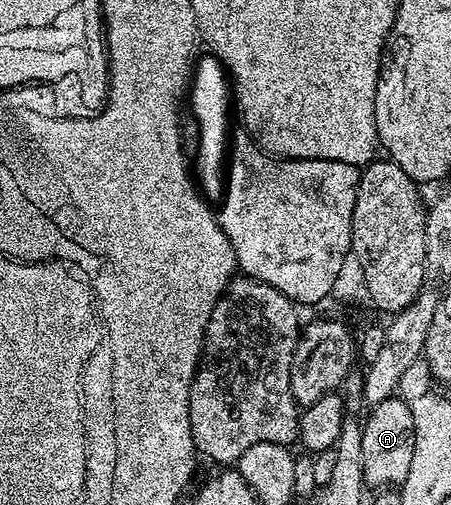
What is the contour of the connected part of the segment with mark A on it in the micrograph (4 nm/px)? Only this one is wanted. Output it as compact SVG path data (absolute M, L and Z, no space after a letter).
M393 396L369 407L370 415L362 422L360 449L364 480L370 488L398 488L408 476L414 451L412 408L404 397Z

